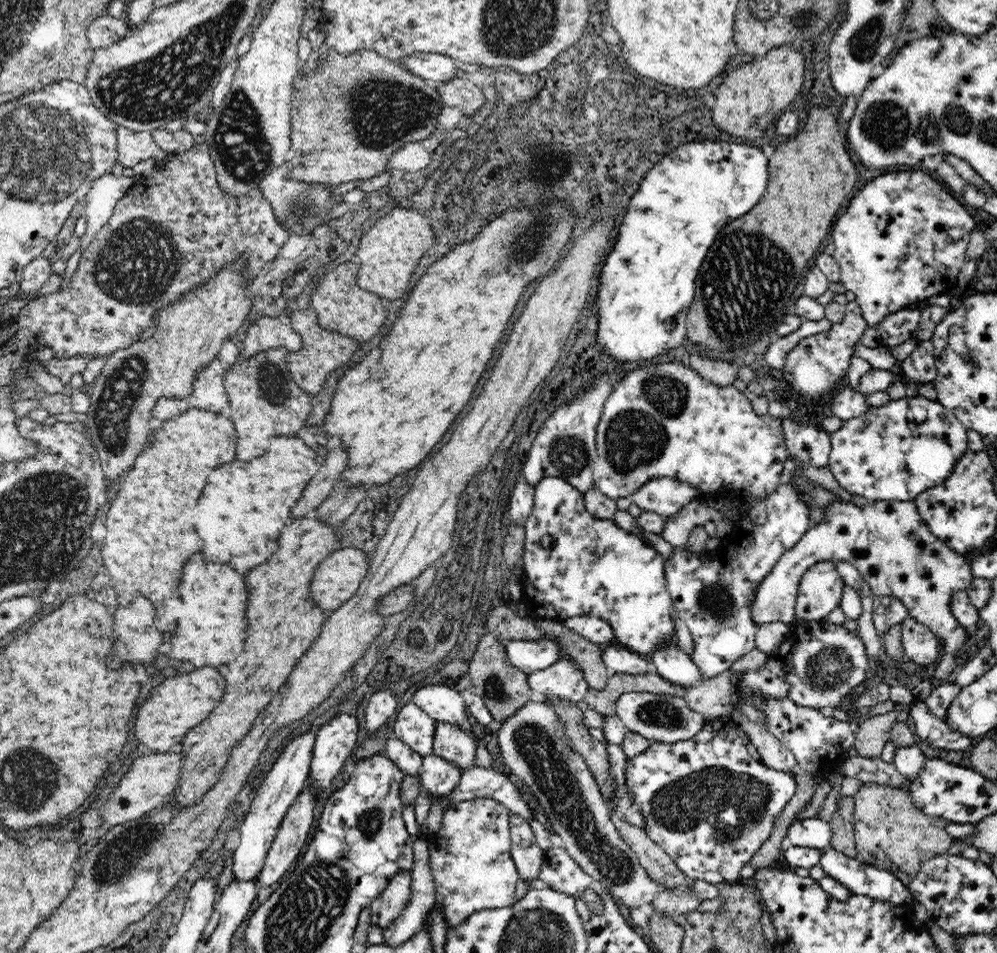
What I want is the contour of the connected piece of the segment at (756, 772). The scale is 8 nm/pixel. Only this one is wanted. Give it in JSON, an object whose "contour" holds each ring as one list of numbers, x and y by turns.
{"contour":[[721,717,706,718,702,730,690,739,650,743,646,750,627,760,625,777,627,787,642,811,647,835,670,856,685,876,714,885,740,882,740,870,770,838,776,818,796,792,794,776,755,760,744,745,740,731]]}

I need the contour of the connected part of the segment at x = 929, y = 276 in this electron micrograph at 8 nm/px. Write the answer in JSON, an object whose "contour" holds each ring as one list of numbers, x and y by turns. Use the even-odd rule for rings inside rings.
{"contour":[[922,167,912,170,914,172,892,172,868,182,853,196,846,213,833,224,830,242,835,250,832,256,840,267,840,282,856,295,855,301,870,328,876,329,886,316,904,309,906,304,947,294,955,287,956,277,967,261,966,246,975,228,972,216,930,172,924,174]]}

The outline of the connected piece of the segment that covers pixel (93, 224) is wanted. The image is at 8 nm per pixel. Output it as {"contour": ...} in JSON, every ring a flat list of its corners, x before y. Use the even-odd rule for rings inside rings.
{"contour":[[104,174,92,182,92,188,84,198,87,231,80,237,79,246,82,252,92,242,95,234,108,223,115,207,134,184,134,177]]}

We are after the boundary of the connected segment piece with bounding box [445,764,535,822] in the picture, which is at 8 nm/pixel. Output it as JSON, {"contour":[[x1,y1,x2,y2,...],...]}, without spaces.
{"contour":[[475,764,470,770,463,770,461,781,449,795,445,795,445,800,455,803,475,798,491,798,502,803,511,814,530,822,535,812,520,794,520,789,506,774]]}

